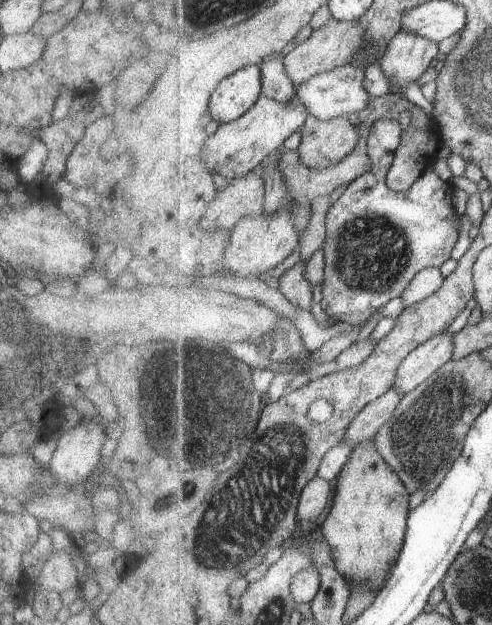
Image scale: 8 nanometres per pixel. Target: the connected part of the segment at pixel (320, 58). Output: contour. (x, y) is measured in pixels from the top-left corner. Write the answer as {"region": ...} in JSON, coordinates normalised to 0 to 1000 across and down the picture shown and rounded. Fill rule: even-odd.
{"region":[[[673,29],[661,42],[638,48],[622,66],[608,69],[598,82],[577,91],[581,117],[598,138],[606,141],[618,130],[642,120],[715,102],[720,88],[744,78],[748,72],[752,69],[744,66],[744,46],[728,32],[707,35]]]}

